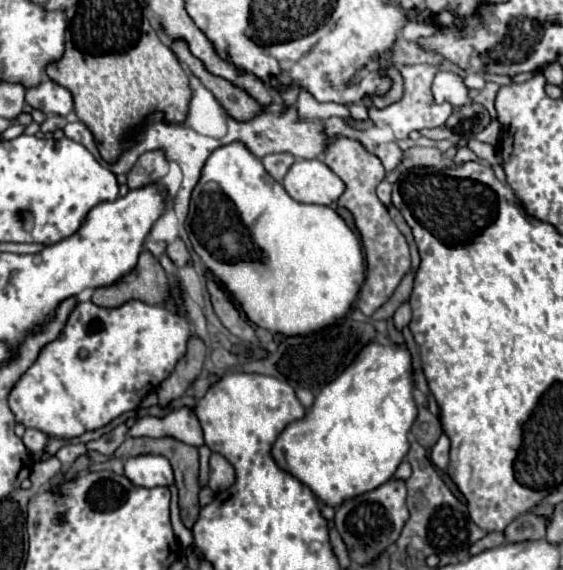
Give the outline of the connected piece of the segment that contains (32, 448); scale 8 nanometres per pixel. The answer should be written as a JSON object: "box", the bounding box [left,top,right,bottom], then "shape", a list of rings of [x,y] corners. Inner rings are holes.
{"box":[22,429,48,457],"shape":[[[26,429],[22,441],[24,441],[24,445],[28,447],[28,451],[30,451],[34,457],[38,457],[38,455],[42,455],[42,451],[44,451],[44,447],[46,447],[48,435],[42,433],[42,431],[38,431],[38,429]]]}

